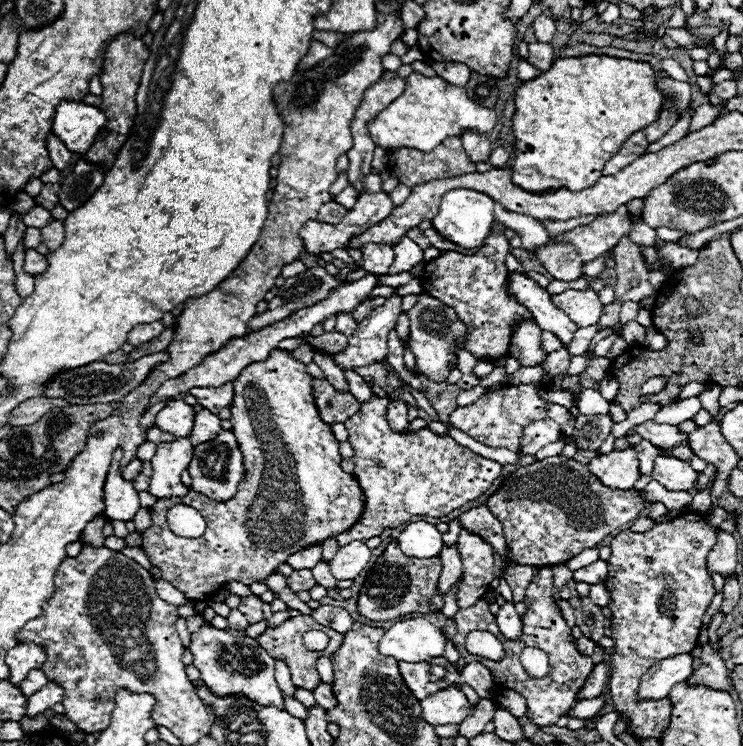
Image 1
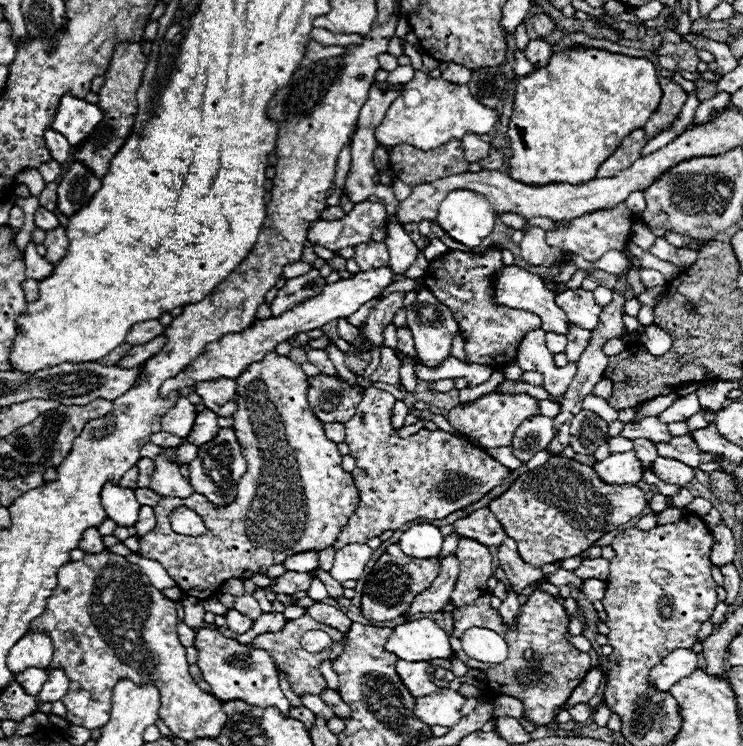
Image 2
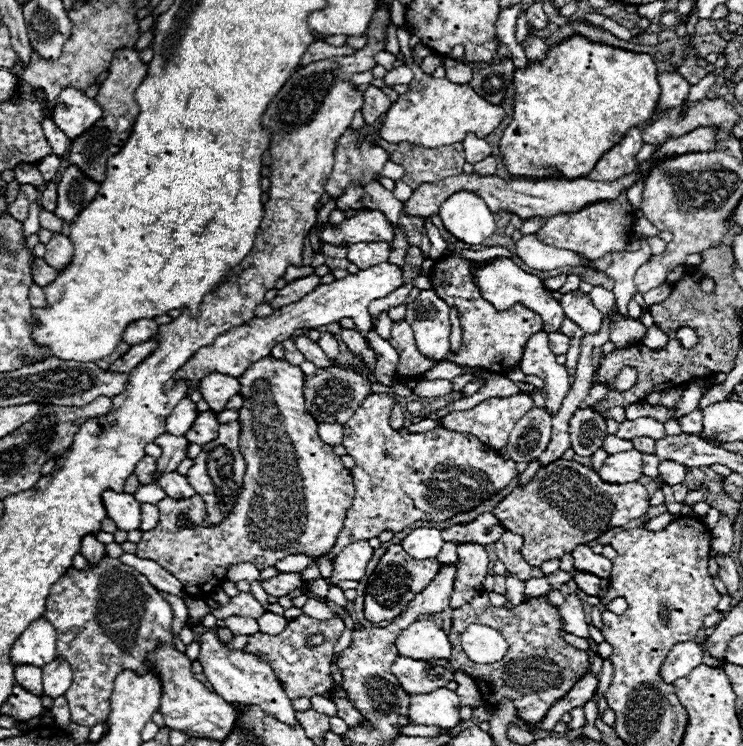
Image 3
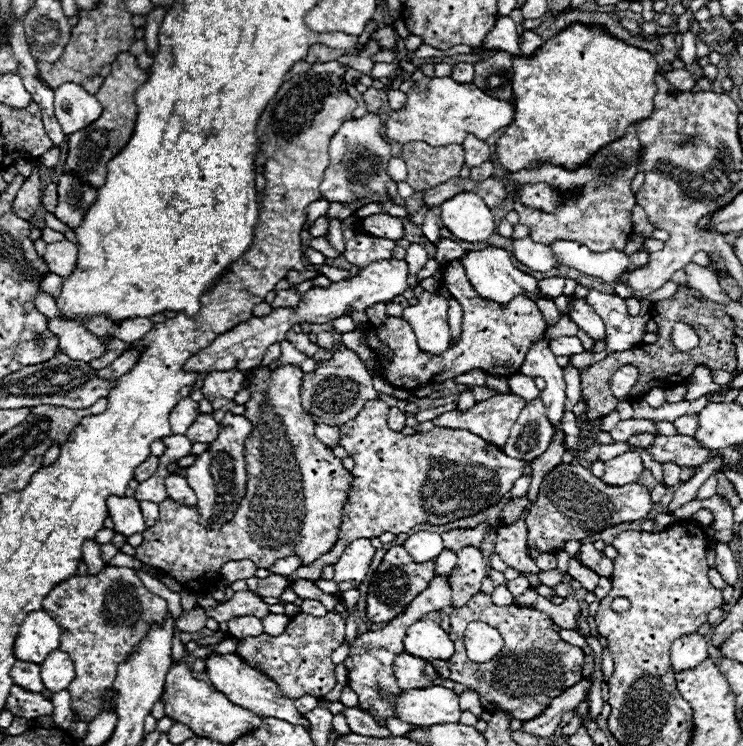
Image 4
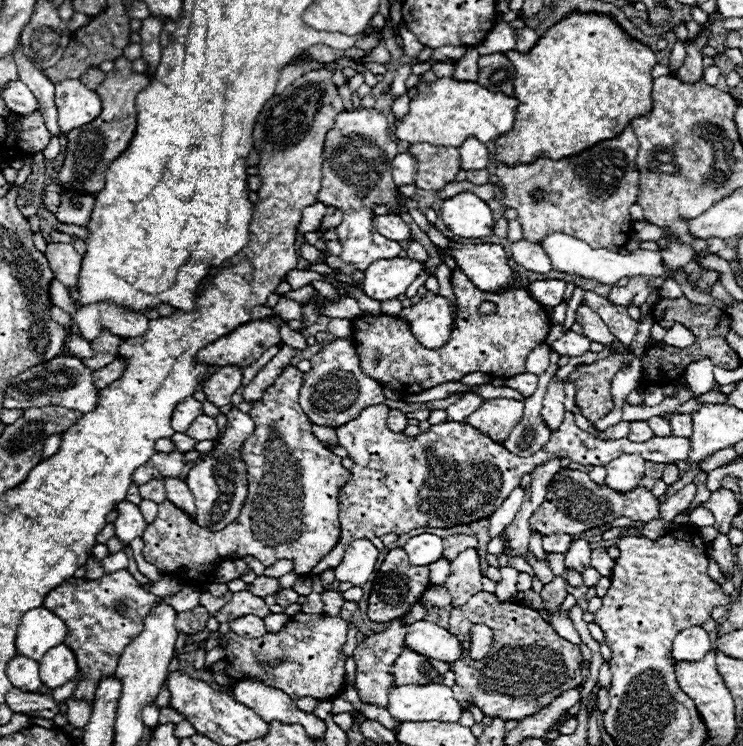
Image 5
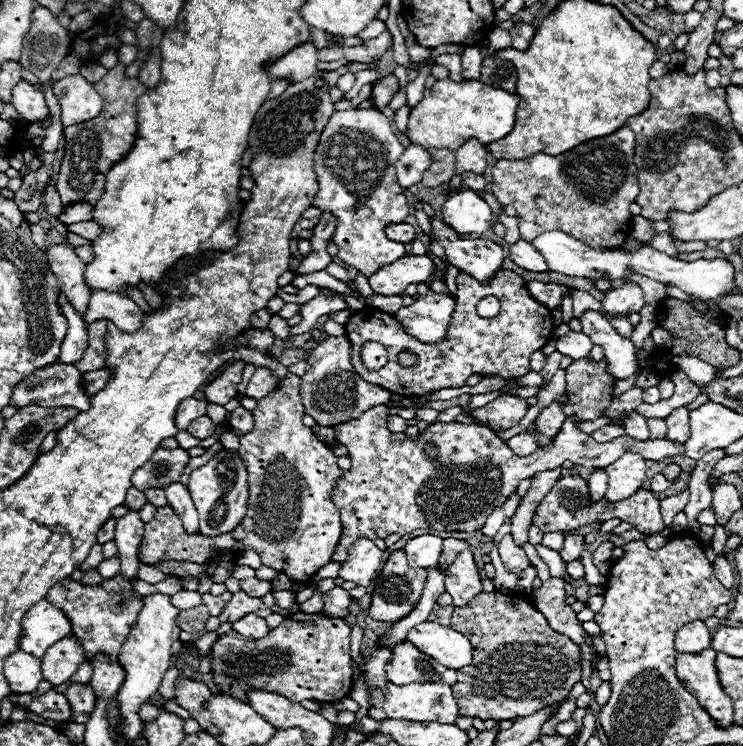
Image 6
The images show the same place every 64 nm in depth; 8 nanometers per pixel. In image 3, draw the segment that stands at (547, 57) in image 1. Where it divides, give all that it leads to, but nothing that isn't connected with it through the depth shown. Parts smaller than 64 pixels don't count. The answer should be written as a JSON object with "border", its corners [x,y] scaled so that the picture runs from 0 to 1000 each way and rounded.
{"border":[[[716,46],[708,48],[708,54],[703,56],[703,64],[705,64],[705,72],[711,80],[716,83],[724,83],[735,75],[735,67],[738,67],[738,59],[729,54],[729,51],[721,51]]]}

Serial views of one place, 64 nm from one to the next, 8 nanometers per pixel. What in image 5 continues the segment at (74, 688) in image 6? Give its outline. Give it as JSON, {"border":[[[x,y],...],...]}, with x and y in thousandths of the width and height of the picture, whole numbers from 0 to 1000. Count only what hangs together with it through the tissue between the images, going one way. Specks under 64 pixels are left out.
{"border":[[[94,933],[92,938],[92,968],[101,976],[113,976],[121,962],[124,954],[124,944],[118,944],[116,938],[102,938],[100,933]]]}

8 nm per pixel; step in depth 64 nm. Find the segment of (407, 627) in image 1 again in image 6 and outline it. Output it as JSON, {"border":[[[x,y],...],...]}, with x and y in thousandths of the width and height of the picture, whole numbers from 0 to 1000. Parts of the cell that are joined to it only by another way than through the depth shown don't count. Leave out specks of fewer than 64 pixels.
{"border":[[[573,831],[571,836],[555,842],[549,861],[560,863],[565,874],[584,879],[587,887],[606,898],[619,898],[635,887],[635,861],[622,847],[587,834]]]}

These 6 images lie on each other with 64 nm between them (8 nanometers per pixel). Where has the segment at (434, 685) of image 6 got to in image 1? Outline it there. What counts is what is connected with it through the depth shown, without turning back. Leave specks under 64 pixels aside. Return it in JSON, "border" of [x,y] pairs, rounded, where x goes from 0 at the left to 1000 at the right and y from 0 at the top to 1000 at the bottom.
{"border":[[[608,920],[565,938],[565,946],[568,946],[568,962],[581,973],[619,971],[635,954],[622,925],[614,925]]]}

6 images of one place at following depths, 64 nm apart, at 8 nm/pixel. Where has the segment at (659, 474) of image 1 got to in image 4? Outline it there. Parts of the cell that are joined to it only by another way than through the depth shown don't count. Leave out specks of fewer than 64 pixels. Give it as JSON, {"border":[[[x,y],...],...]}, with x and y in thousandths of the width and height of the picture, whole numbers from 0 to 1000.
{"border":[[[894,622],[891,630],[894,630],[894,649],[896,649],[896,651],[907,651],[907,649],[915,646],[918,627],[915,627],[913,622]]]}

